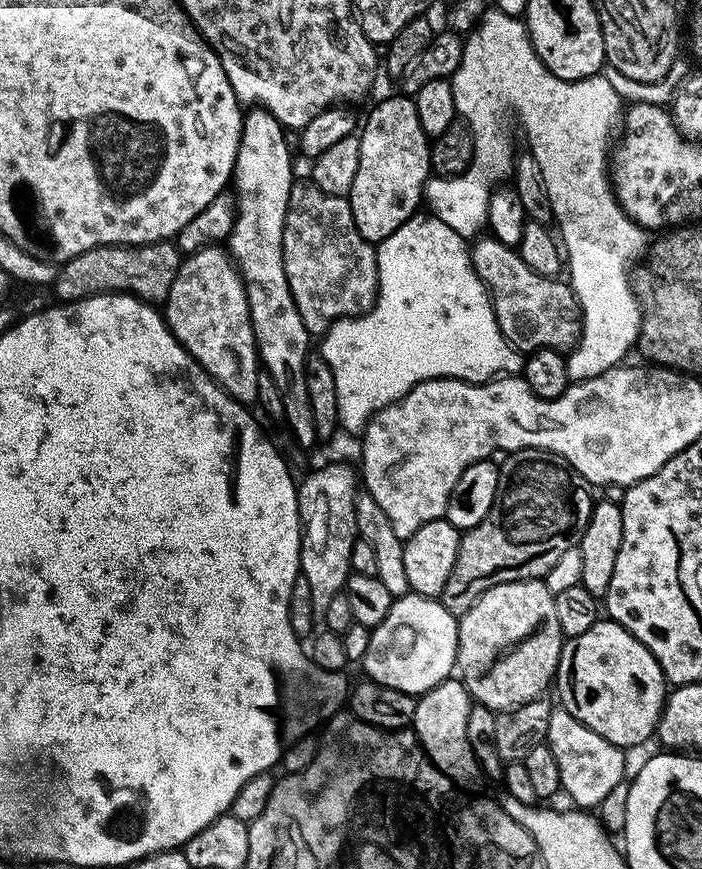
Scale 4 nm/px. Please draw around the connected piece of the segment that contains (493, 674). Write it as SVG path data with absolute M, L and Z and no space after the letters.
M515 580L486 590L459 617L457 660L459 679L477 705L489 708L495 714L517 708L531 700L539 700L549 691L556 678L556 667L564 649L566 637L554 615L554 594L539 580Z

